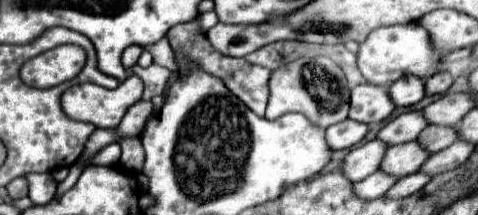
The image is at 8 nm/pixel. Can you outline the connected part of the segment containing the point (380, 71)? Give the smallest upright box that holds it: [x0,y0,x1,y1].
[358,23,446,89]

